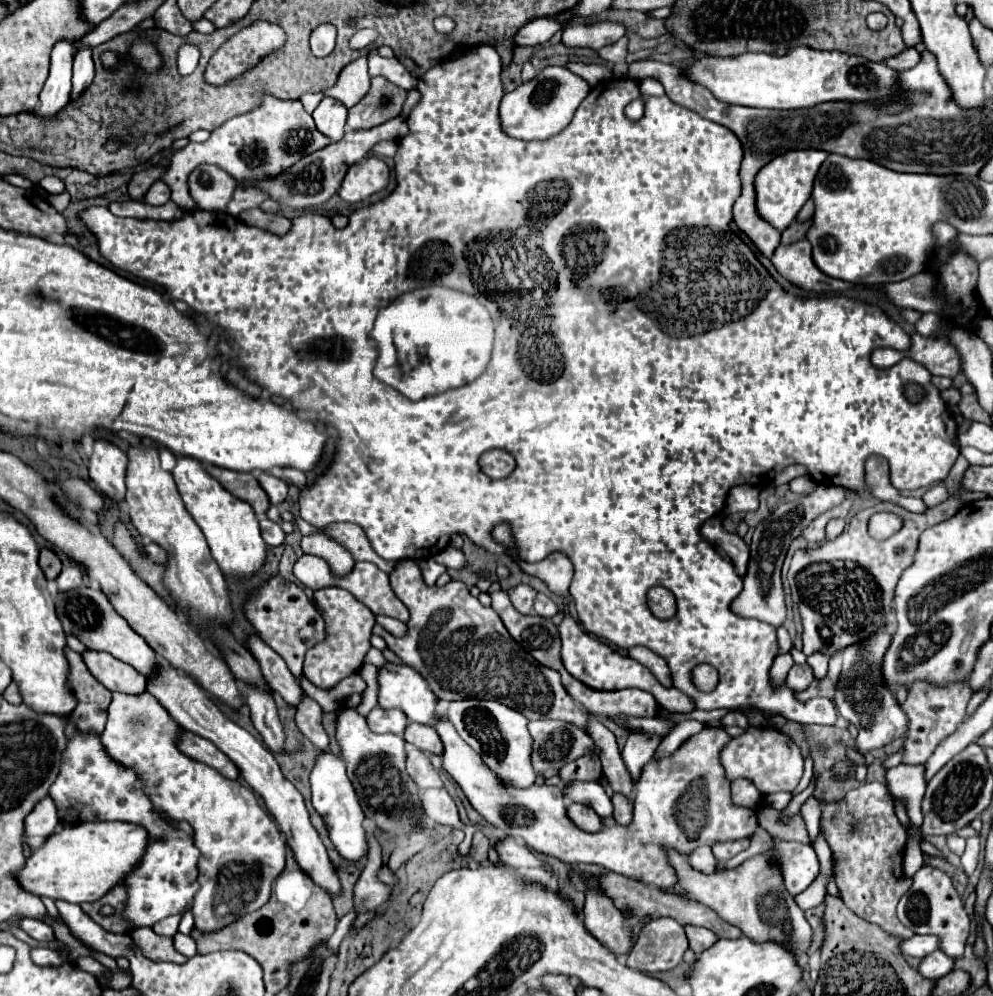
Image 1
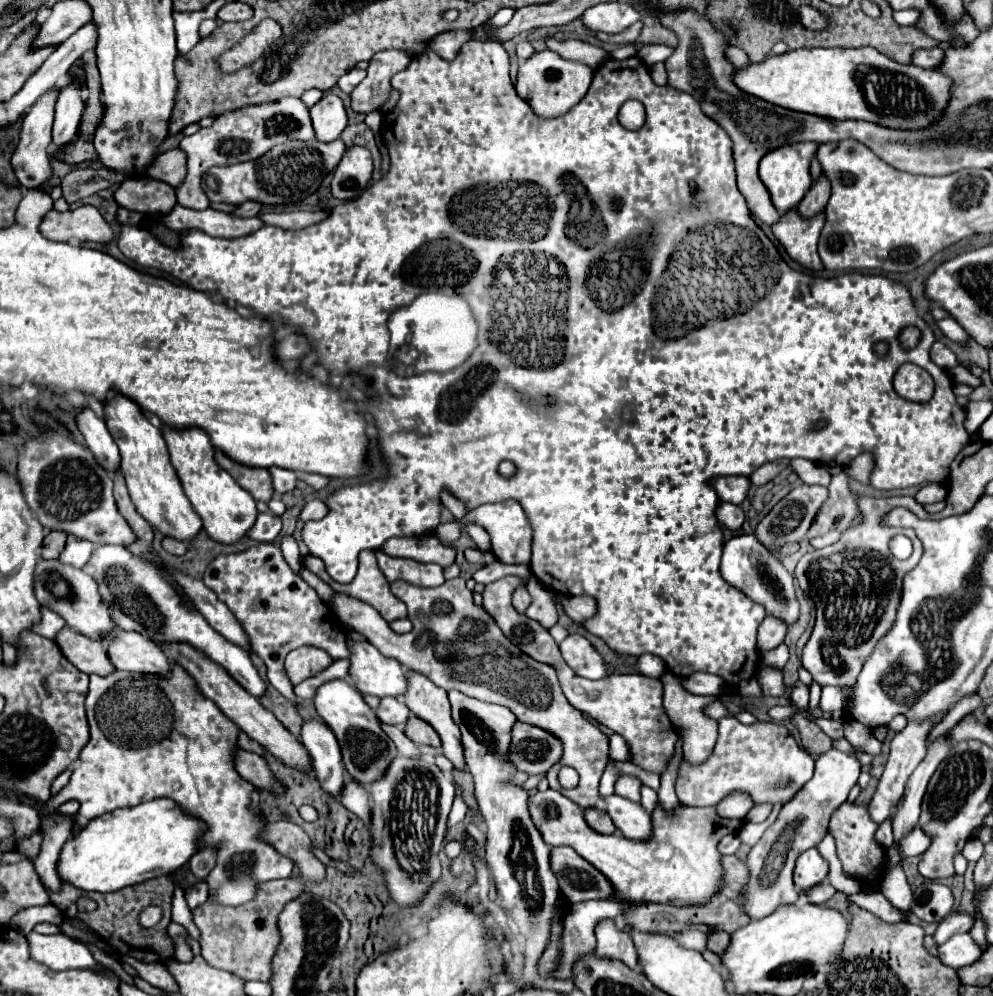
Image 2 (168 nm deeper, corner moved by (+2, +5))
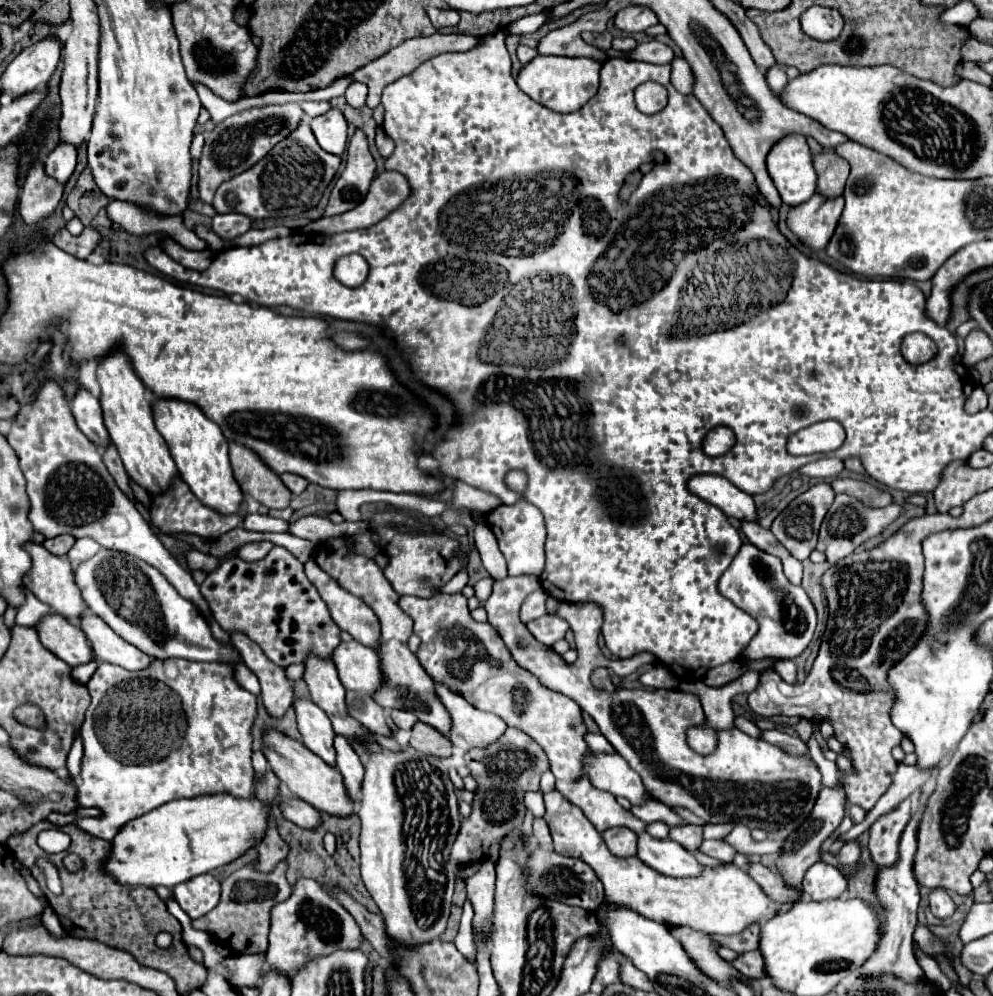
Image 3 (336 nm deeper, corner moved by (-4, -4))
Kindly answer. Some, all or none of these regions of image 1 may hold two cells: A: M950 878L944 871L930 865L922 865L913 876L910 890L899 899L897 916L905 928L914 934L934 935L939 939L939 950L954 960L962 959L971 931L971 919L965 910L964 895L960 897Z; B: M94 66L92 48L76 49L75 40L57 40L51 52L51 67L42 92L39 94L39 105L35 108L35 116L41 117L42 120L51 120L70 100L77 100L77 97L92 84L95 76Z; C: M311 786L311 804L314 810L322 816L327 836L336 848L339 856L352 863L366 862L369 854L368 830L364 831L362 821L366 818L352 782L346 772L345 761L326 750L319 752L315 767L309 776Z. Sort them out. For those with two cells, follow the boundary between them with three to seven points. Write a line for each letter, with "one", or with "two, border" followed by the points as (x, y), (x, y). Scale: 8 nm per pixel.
A: one
B: two, border (76, 49), (70, 76), (71, 99)
C: one

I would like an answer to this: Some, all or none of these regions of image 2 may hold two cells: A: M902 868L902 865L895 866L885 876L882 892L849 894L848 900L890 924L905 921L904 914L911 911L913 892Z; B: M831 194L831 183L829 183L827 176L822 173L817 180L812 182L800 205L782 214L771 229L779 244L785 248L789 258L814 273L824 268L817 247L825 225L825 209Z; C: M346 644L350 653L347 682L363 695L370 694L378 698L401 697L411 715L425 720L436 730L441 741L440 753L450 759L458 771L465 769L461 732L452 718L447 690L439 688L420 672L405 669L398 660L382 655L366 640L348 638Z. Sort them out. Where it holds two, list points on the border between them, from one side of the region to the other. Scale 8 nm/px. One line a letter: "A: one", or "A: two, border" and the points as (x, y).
A: two, border (881, 893), (893, 904), (904, 913)
B: two, border (797, 208), (805, 217), (814, 215), (821, 210), (824, 211)
C: two, border (407, 669), (406, 690), (401, 696)

